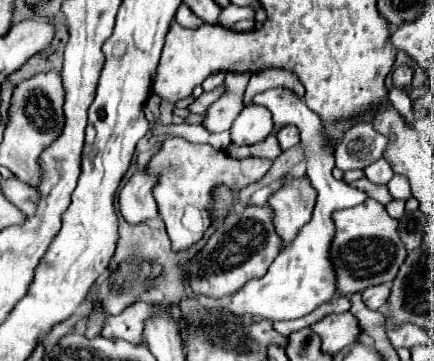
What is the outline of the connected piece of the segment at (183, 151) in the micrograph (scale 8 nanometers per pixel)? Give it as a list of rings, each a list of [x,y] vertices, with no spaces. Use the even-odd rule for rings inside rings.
[[[167,137],[159,151],[149,159],[147,173],[159,175],[159,181],[153,187],[153,197],[157,201],[159,215],[167,225],[173,249],[187,249],[203,237],[209,227],[209,211],[213,211],[213,189],[217,185],[227,185],[233,189],[233,193],[237,193],[259,181],[269,171],[271,163],[273,161],[259,157],[247,157],[239,161],[229,157],[225,151],[213,149],[211,145],[197,145],[181,137]]]

